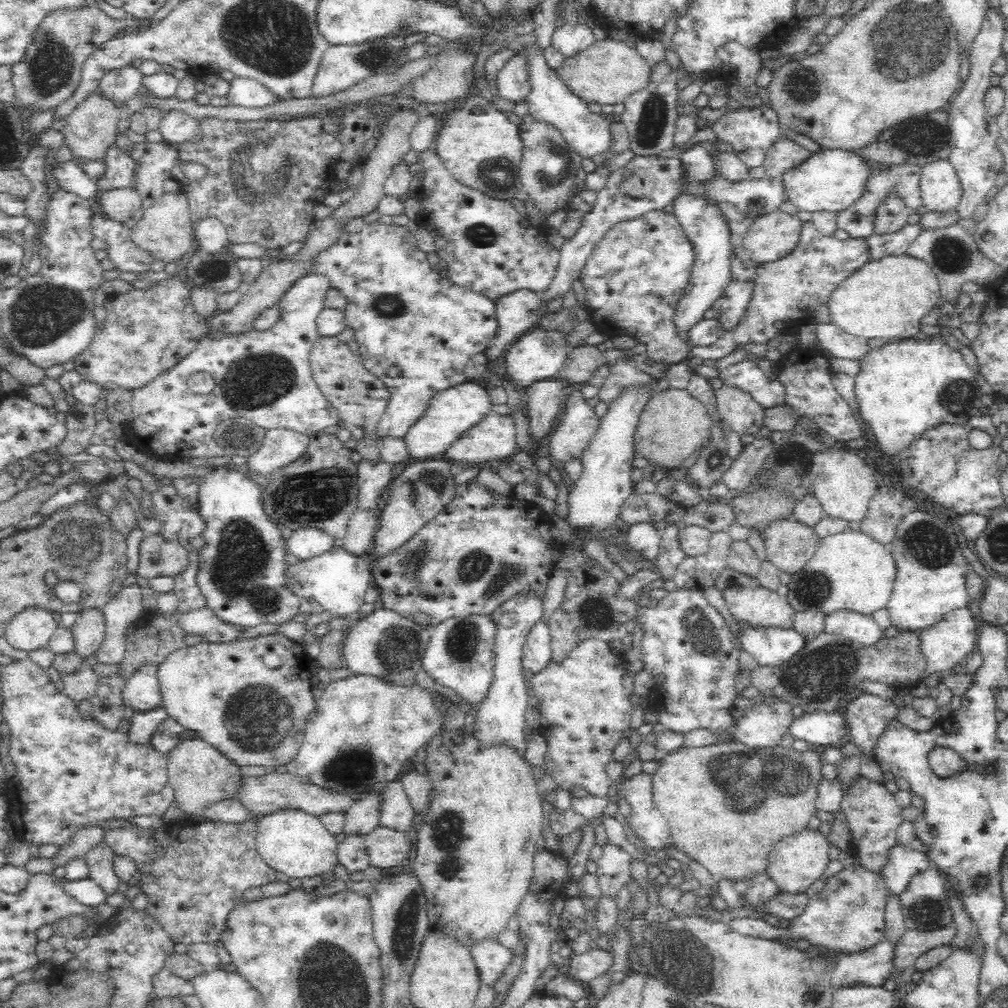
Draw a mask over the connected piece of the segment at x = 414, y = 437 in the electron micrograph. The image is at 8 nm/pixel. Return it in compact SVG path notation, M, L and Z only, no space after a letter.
M466 380L462 384L451 386L446 390L434 393L430 402L426 404L426 410L422 416L408 428L408 432L402 436L406 445L408 456L414 460L425 461L442 457L447 448L472 424L482 420L491 411L490 399L486 395L485 387Z

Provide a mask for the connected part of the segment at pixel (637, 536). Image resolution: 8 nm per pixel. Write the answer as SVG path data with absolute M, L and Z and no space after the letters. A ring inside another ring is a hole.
M635 524L626 528L626 544L636 550L646 564L658 558L660 540L660 531L651 524Z

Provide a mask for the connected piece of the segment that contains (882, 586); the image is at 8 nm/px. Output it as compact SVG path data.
M848 526L836 534L819 537L810 560L798 572L791 573L787 601L797 611L818 609L826 614L840 608L872 613L884 607L896 572L886 548L866 533Z

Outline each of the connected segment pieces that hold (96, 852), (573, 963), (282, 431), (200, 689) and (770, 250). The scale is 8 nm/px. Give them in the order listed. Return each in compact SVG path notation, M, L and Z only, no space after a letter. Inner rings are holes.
M102 838L98 844L92 844L83 857L89 866L89 878L97 882L108 895L114 893L120 882L112 869L114 856L113 848Z
M591 945L581 954L573 954L567 961L566 973L572 979L589 983L606 974L614 966L612 953Z
M268 428L257 451L248 455L249 473L268 472L296 460L308 446L309 436L289 428Z
M278 633L222 643L201 641L192 646L184 644L169 652L160 664L155 665L161 707L169 718L212 744L238 768L249 765L288 765L303 744L308 716L314 711L316 702L311 694L311 657L305 651L304 644L298 644ZM268 654L278 656L280 664L274 668L267 666L264 656Z
M778 210L760 216L744 236L745 252L757 264L780 260L796 247L802 224L796 215Z

